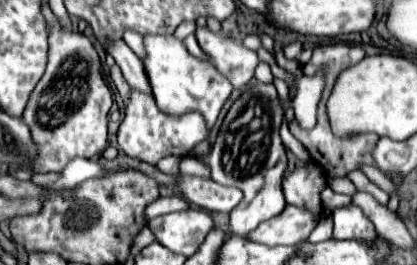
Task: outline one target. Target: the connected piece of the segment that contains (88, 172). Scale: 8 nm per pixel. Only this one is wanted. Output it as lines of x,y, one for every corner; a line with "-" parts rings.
78,157
78,159
72,159
66,165
66,169
62,169
62,177
54,185
48,185
48,187
54,191
64,191
64,189
72,189
72,187
80,185
86,179
102,177
104,173
106,173
106,169
98,161

